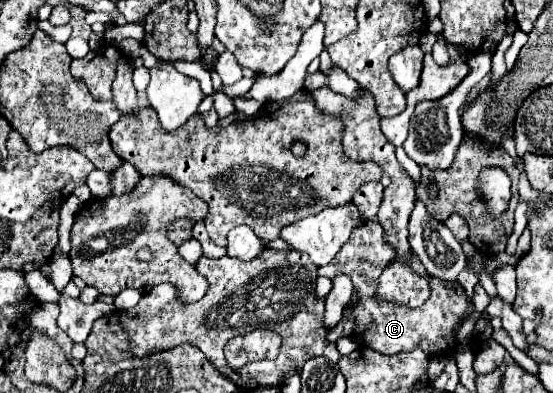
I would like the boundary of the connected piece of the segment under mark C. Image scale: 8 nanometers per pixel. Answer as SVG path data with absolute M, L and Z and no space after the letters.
M367 221L367 223L353 229L349 241L341 247L341 251L335 255L335 259L329 265L321 267L317 271L317 275L329 277L329 279L335 279L337 275L351 277L353 291L357 293L357 299L349 301L347 309L351 311L351 315L357 315L355 331L351 337L359 347L375 349L383 355L395 355L401 351L421 349L429 359L451 357L455 353L455 347L457 347L459 327L475 311L473 303L467 299L465 289L459 283L443 283L443 281L427 275L423 263L413 253L407 259L407 263L409 263L413 273L423 275L429 281L429 289L431 289L429 299L417 309L409 309L409 307L399 305L395 301L383 301L377 297L379 275L385 267L389 267L395 261L399 261L399 257L395 253L395 247L389 241L385 241L383 227L377 221Z

